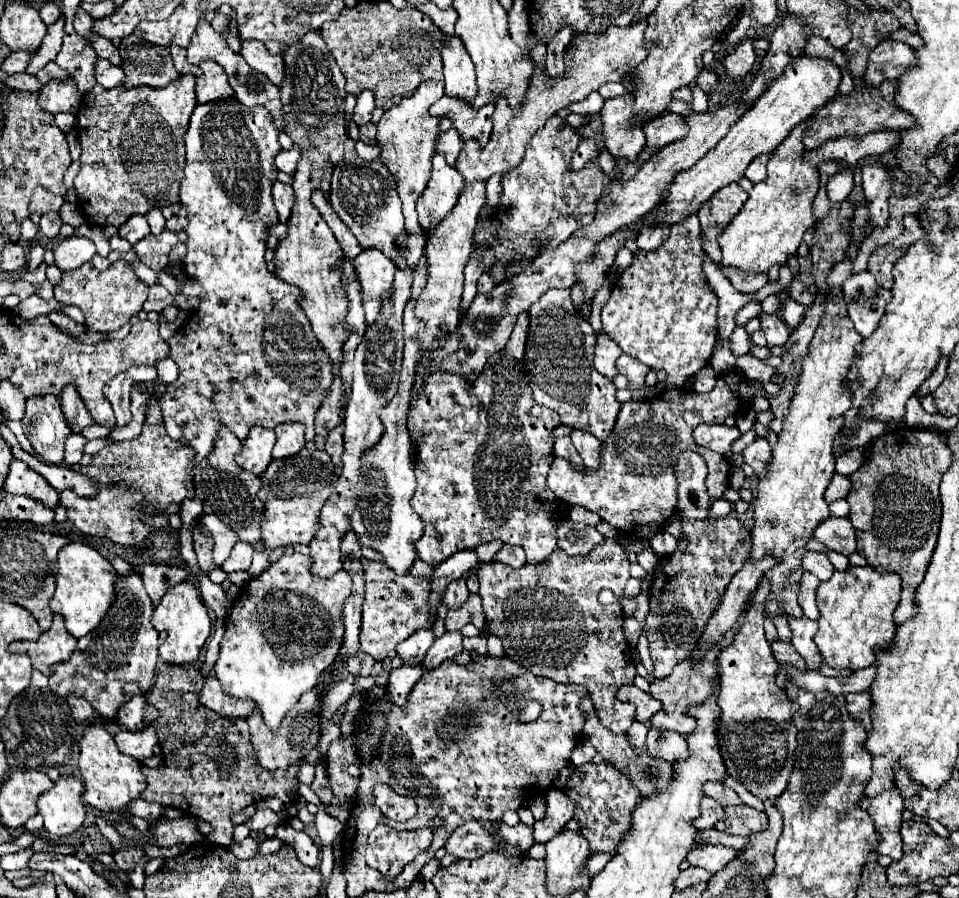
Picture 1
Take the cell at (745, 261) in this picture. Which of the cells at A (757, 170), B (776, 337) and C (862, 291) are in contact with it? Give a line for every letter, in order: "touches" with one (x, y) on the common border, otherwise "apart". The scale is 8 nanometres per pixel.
A: touches (766, 170)
B: apart
C: apart

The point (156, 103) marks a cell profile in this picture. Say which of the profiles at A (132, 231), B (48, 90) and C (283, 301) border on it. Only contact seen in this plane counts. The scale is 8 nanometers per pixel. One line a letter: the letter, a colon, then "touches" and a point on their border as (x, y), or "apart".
A: touches (131, 217)
B: touches (80, 104)
C: touches (185, 153)

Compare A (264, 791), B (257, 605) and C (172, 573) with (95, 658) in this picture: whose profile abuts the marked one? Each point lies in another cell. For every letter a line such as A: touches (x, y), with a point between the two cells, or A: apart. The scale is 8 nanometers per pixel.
A: touches (152, 680)
B: apart
C: touches (145, 589)

